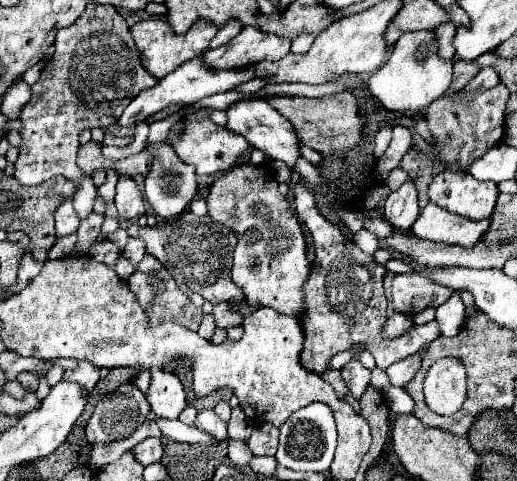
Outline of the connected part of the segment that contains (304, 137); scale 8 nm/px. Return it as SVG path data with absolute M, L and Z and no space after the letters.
M341 91L329 97L309 99L309 97L293 97L293 95L275 95L269 97L267 103L277 109L289 123L293 125L293 131L299 137L299 145L307 145L323 155L349 149L361 141L361 129L363 121L357 117L357 101L351 91Z

